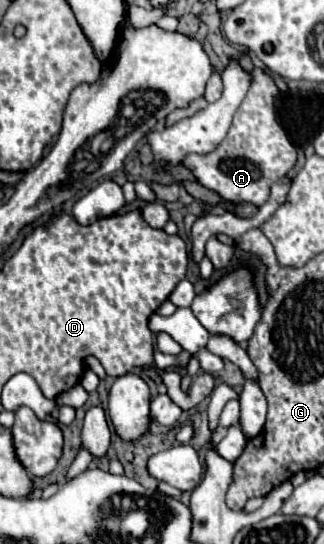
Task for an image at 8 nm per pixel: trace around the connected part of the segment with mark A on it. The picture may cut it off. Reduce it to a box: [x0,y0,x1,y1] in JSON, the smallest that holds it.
[184,70,296,204]

